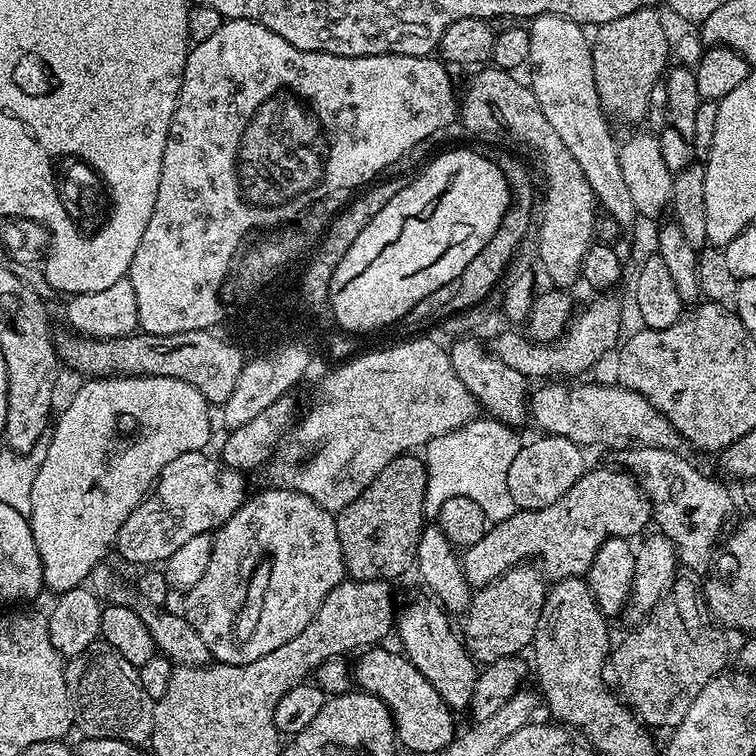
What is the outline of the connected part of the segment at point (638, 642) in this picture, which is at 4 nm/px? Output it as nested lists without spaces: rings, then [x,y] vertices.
[[[677,575],[644,621],[610,652],[610,672],[616,675],[619,695],[652,730],[677,728],[702,686],[729,667],[725,629],[708,609],[701,581],[692,576]]]

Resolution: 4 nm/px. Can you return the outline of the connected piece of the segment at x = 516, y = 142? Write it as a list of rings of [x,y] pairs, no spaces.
[[[484,66],[473,72],[476,73],[472,81],[462,88],[458,100],[458,124],[468,132],[484,132],[490,143],[501,144],[536,163],[544,179],[544,209],[538,212],[540,233],[536,236],[536,252],[551,283],[561,290],[571,289],[571,284],[581,279],[580,267],[594,243],[598,219],[594,190],[590,190],[582,166],[578,166],[574,154],[566,150],[566,142],[558,138],[525,81],[523,84],[515,80],[511,71],[495,66]]]

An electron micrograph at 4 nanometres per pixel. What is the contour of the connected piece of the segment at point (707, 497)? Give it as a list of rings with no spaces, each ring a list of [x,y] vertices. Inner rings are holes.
[[[628,446],[621,454],[619,463],[636,477],[637,484],[644,491],[645,498],[652,504],[652,520],[657,524],[659,535],[676,545],[678,560],[685,569],[696,570],[704,564],[704,556],[712,552],[716,539],[723,537],[724,523],[732,516],[732,496],[724,484],[719,484],[712,476],[699,472],[679,451],[670,448],[649,448],[647,446]]]

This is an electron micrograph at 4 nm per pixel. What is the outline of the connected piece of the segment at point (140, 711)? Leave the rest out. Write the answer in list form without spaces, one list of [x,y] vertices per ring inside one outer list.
[[[97,642],[82,654],[71,657],[64,665],[68,703],[72,709],[72,722],[84,738],[118,738],[133,746],[144,746],[152,738],[152,706],[154,701],[147,696],[139,678],[139,669],[134,667],[118,650],[110,645]]]

